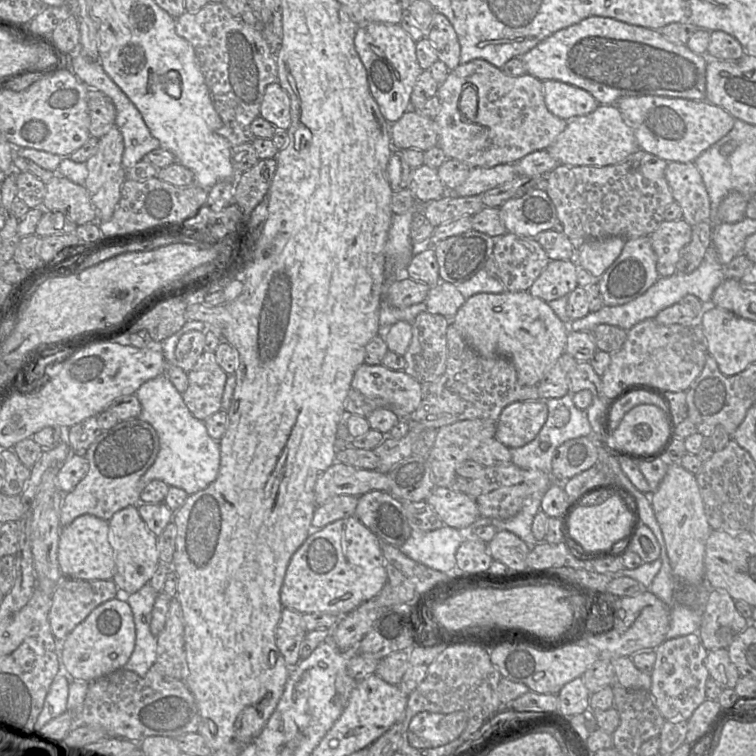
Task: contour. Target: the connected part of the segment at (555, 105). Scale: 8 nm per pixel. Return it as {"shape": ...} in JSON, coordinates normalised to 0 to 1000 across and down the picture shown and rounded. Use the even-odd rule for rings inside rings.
{"shape":[[[720,106],[720,132],[725,146],[734,153],[755,159],[780,151],[791,134],[775,119],[739,106]]]}

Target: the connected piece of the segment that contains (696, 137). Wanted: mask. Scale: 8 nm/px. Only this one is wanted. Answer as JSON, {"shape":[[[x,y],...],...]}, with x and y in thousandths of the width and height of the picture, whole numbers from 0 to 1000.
{"shape":[[[870,126],[827,127],[813,139],[833,165],[847,197],[882,214],[918,214],[931,200],[963,177],[972,156],[935,132]]]}

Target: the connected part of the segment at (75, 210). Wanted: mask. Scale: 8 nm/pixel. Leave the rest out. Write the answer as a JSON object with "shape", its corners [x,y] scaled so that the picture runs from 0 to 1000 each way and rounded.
{"shape":[[[77,229],[61,243],[56,275],[61,279],[81,280],[103,299],[128,294],[128,280],[112,246]]]}

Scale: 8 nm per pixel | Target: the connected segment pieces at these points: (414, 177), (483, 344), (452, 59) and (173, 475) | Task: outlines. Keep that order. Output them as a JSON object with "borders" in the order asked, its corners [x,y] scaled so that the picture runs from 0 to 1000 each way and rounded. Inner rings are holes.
{"borders":[[[[562,217],[546,222],[540,249],[554,269],[582,263],[593,254],[579,233],[578,222]]],[[[700,385],[628,389],[616,396],[597,426],[615,452],[635,471],[672,474],[683,487],[687,508],[694,511],[709,511],[738,474],[747,467],[753,439],[753,430],[738,421],[726,402],[702,390]]],[[[575,16],[563,49],[577,63],[579,79],[583,79],[594,94],[608,85],[606,48],[597,29],[587,19]]],[[[212,495],[188,508],[180,524],[187,534],[187,548],[183,553],[202,563],[212,587],[204,612],[185,634],[185,649],[204,635],[241,647],[249,656],[278,643],[290,628],[290,585],[276,577],[270,558],[255,550],[241,521],[220,495]]]]}

